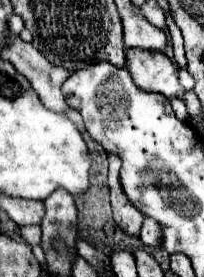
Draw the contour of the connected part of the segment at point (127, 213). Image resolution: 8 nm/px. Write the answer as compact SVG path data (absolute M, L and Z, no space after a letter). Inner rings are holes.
M109 155L109 189L111 189L113 217L123 231L137 237L145 215L125 195L121 181L119 181L119 169L121 169L121 159L117 155Z

